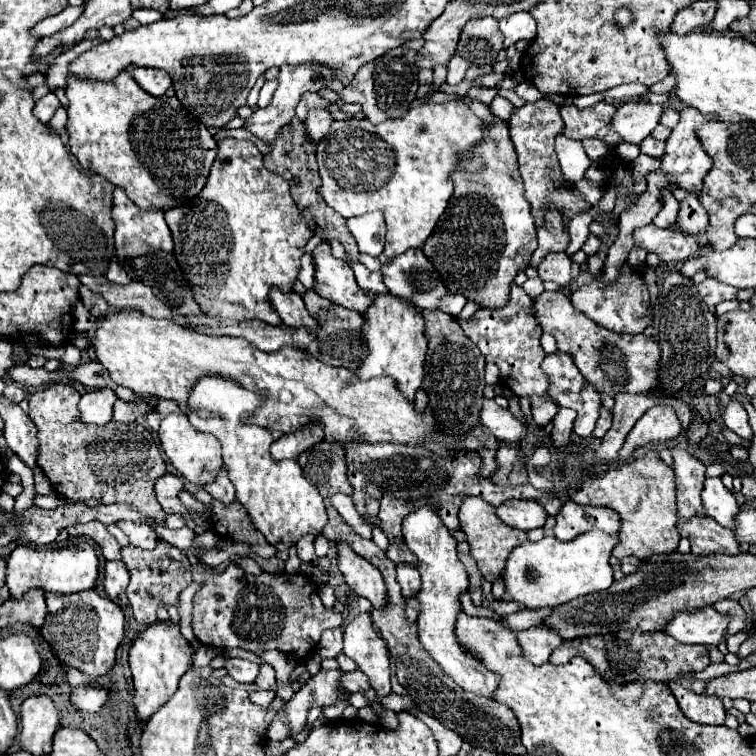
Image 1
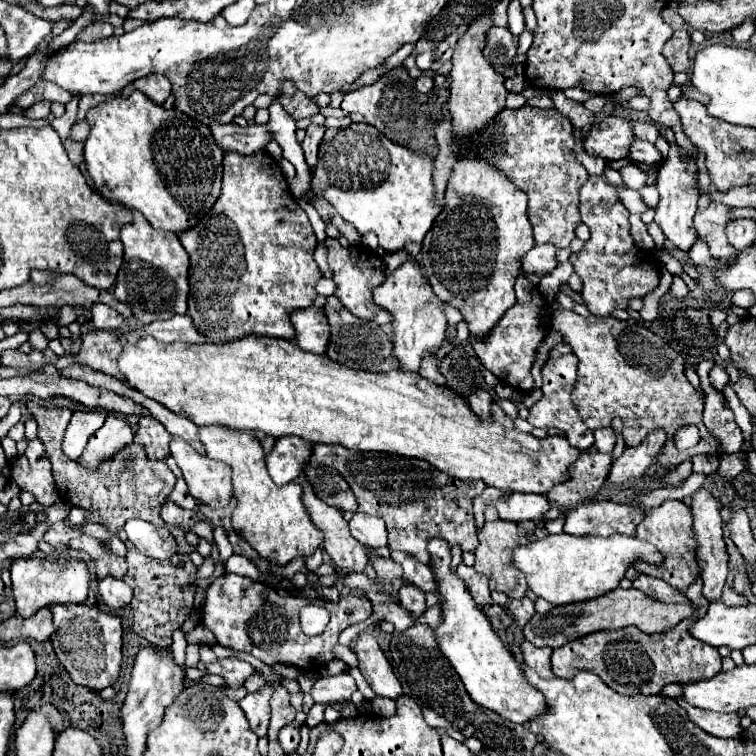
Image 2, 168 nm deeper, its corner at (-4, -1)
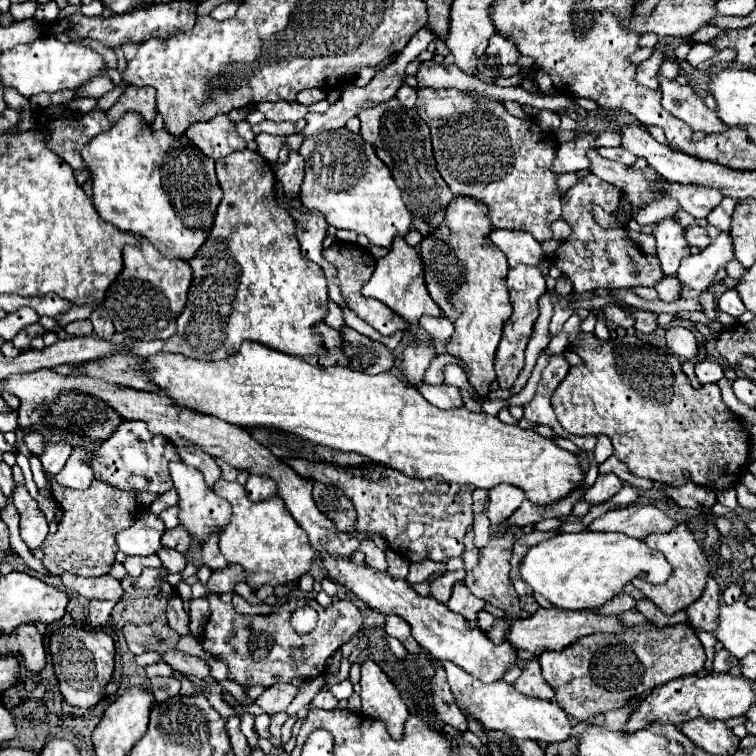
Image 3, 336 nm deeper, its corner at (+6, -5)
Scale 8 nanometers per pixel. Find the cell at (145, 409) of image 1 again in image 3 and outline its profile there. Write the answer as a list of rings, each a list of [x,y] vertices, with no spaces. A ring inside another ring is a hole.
[[[80,448],[72,450],[72,456],[66,462],[66,466],[62,468],[62,472],[58,472],[58,476],[54,476],[54,480],[60,486],[74,488],[74,490],[86,490],[90,486],[90,482],[92,482],[90,468],[86,468],[86,464],[82,464],[82,456],[86,456],[86,452],[92,452],[92,450],[80,450]]]

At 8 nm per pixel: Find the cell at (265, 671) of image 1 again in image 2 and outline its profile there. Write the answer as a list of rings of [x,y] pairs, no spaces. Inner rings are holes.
[[[270,684],[262,686],[258,692],[248,692],[240,700],[240,708],[244,710],[250,728],[256,736],[266,736],[268,720],[270,720],[270,700],[272,700],[274,688]]]

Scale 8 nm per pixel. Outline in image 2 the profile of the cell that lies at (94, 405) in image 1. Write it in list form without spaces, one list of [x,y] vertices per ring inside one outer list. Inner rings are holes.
[[[98,408],[76,410],[70,418],[70,424],[68,424],[66,434],[64,434],[64,444],[62,444],[64,454],[74,458],[74,460],[80,458],[86,444],[88,444],[88,438],[104,424],[104,420],[106,420],[104,410],[98,410]]]

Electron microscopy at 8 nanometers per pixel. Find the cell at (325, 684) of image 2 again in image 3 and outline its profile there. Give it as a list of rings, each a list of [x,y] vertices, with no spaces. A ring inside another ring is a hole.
[[[282,682],[274,684],[274,688],[264,690],[262,696],[254,700],[254,704],[258,704],[266,714],[274,714],[274,712],[284,712],[288,704],[294,700],[294,696],[296,696],[296,686]]]

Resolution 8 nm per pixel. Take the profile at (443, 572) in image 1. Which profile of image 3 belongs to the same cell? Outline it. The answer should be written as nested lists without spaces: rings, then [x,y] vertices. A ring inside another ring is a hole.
[[[442,662],[442,664],[446,668],[448,684],[452,688],[458,708],[464,714],[476,716],[486,730],[502,730],[512,734],[514,738],[534,740],[542,744],[564,742],[570,738],[572,722],[556,702],[522,696],[514,686],[508,686],[504,680],[498,680],[494,684],[482,684],[480,680],[474,680],[474,676],[470,676],[468,672],[462,672],[462,668],[458,668],[456,664],[450,662]]]

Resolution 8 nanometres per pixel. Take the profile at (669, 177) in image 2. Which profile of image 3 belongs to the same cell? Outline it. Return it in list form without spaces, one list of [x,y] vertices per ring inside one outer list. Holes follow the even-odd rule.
[[[664,218],[662,222],[658,222],[654,238],[656,238],[656,256],[662,264],[664,276],[676,276],[680,260],[690,256],[690,248],[684,238],[684,228],[672,218]]]

